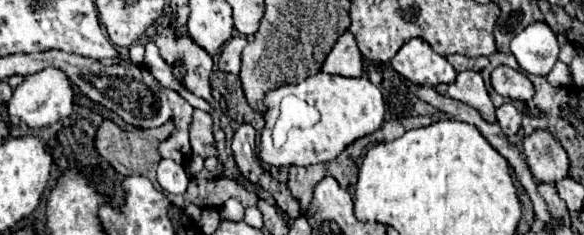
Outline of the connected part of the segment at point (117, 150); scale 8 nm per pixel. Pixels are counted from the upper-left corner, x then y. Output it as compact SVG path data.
M104 120L102 126L96 132L96 150L98 154L122 176L146 176L150 182L156 184L156 168L158 162L162 160L162 156L158 154L158 146L170 136L174 134L176 126L174 122L168 122L160 128L152 128L152 130L142 130L142 128L134 128L134 130L122 130L118 124L114 124L112 120Z

